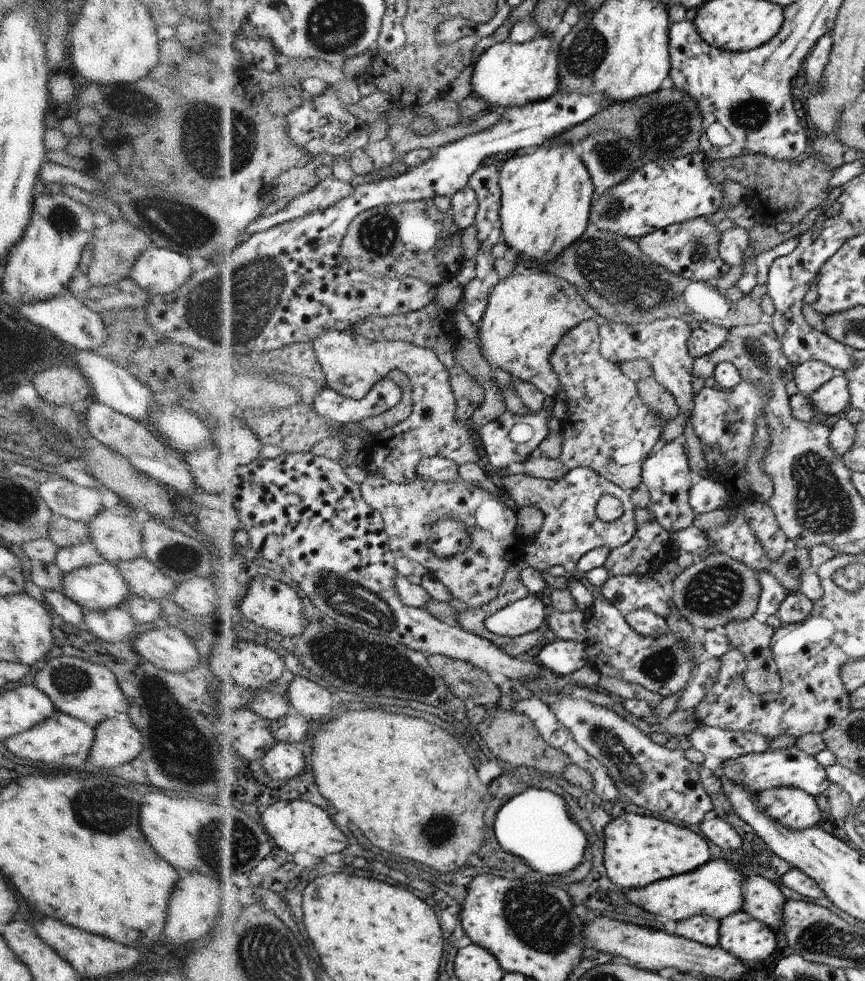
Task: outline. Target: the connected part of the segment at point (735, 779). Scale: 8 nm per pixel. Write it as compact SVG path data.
M796 745L786 749L780 748L780 750L774 750L774 752L748 753L739 759L724 761L720 771L713 773L713 775L724 781L731 781L732 784L740 783L754 794L772 787L790 787L809 792L810 796L819 796L826 794L831 784L828 776L826 776L825 767L816 762L815 756L802 752Z

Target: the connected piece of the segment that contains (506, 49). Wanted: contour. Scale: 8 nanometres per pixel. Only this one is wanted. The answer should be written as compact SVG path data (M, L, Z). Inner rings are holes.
M538 34L530 42L514 44L508 40L497 42L482 52L471 74L472 94L486 100L490 110L522 108L536 100L549 99L561 89L560 48L552 35Z

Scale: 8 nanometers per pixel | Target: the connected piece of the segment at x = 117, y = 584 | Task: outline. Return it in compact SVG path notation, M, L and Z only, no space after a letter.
M108 561L64 574L61 591L87 611L120 606L130 595L118 567Z

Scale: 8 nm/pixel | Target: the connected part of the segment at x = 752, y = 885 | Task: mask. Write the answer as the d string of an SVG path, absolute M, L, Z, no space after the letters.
M745 876L745 904L742 912L778 930L785 922L784 910L787 898L781 887L763 876Z

